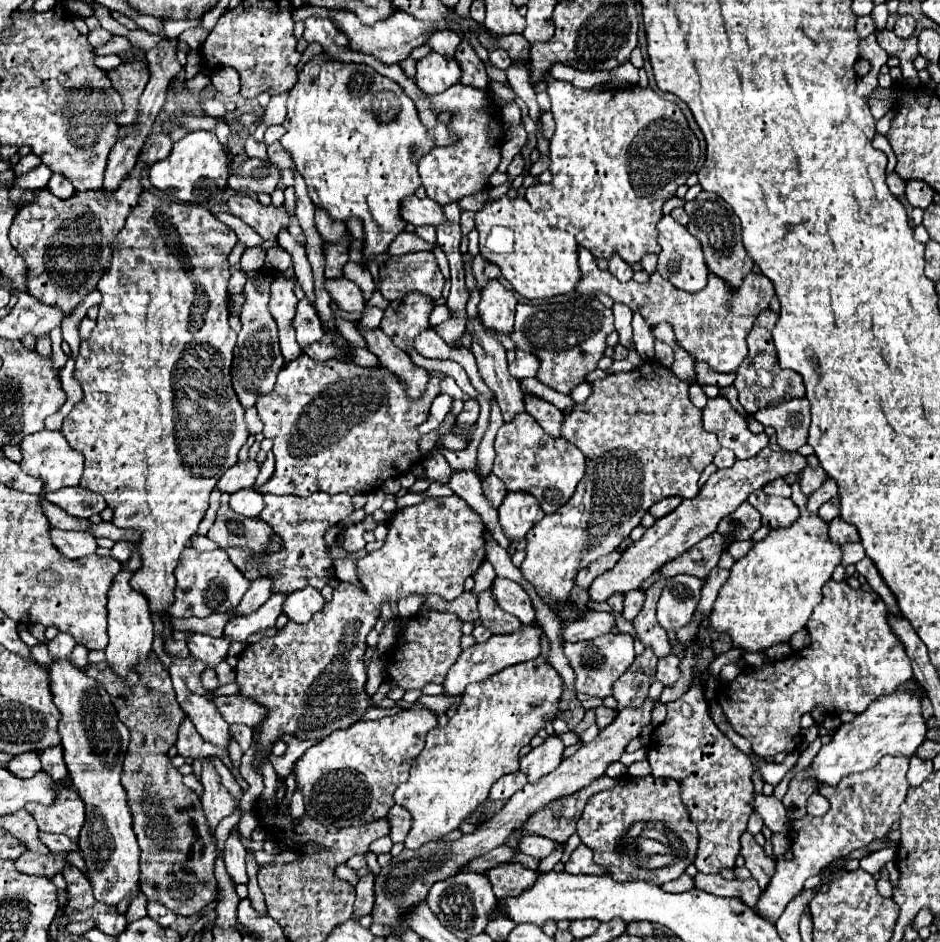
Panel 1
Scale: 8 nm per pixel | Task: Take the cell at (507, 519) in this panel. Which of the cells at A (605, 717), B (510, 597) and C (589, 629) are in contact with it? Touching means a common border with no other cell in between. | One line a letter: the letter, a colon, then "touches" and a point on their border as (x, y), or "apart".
A: apart
B: apart
C: apart

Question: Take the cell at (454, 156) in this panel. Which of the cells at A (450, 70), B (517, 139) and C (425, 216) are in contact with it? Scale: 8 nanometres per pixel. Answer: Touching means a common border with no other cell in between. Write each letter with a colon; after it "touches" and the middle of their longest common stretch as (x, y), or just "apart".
A: touches (441, 90)
B: touches (500, 155)
C: touches (435, 201)

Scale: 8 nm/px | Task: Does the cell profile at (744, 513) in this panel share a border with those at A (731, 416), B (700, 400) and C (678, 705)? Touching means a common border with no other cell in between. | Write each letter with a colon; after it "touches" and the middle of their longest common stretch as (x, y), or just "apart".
A: apart
B: apart
C: apart

